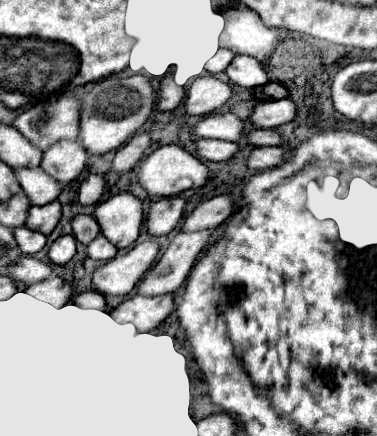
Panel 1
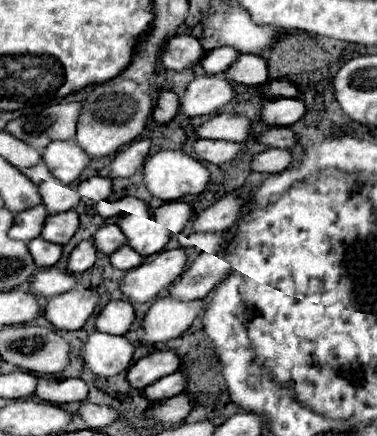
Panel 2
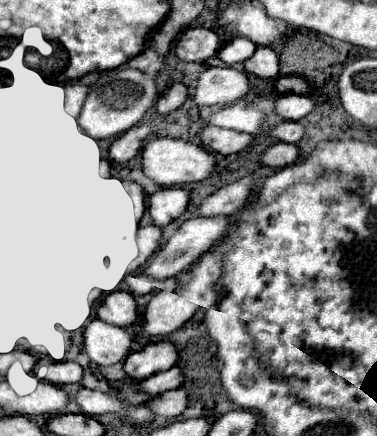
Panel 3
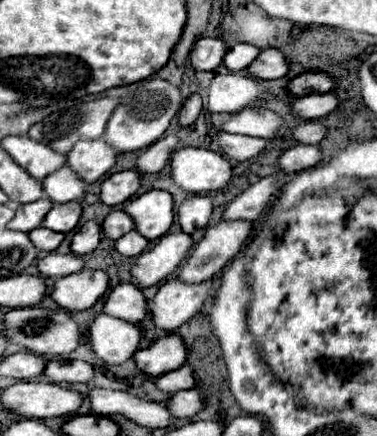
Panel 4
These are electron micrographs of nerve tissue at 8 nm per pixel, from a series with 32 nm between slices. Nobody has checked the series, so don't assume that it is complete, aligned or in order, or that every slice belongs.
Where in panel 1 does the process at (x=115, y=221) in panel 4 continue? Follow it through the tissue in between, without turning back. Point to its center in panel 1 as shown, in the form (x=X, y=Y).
(x=84, y=228)

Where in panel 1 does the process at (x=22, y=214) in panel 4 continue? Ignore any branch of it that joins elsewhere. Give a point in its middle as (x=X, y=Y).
(x=12, y=214)

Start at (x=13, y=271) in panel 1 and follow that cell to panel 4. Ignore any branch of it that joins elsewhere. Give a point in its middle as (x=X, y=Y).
(x=57, y=265)

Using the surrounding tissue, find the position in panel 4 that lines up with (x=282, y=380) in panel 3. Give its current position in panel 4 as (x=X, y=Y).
(x=280, y=386)

